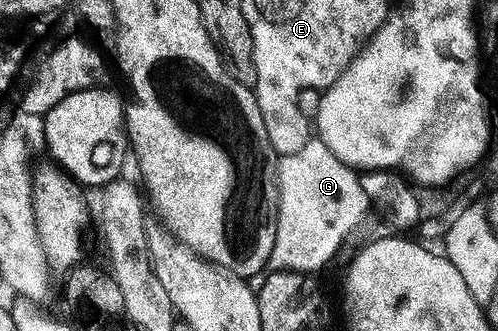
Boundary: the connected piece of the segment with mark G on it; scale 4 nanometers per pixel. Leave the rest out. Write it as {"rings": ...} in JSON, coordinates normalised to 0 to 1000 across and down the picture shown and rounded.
{"rings":[[[629,423],[620,435],[612,435],[612,447],[604,447],[604,459],[588,459],[588,471],[568,477],[560,489],[560,674],[556,677],[556,737],[548,737],[548,773],[540,773],[540,798],[536,816],[548,828],[580,825],[606,828],[610,834],[633,834],[639,816],[649,816],[711,719],[721,719],[727,707],[745,707],[753,695],[753,671],[757,674],[757,650],[745,631],[745,607],[741,592],[733,592],[733,574],[723,535],[715,517],[707,514],[685,483],[677,483],[677,471],[669,471],[669,459],[661,459],[661,447],[653,447],[653,435],[639,423]]]}

